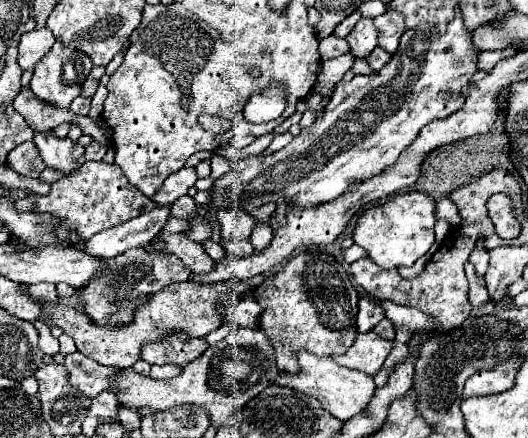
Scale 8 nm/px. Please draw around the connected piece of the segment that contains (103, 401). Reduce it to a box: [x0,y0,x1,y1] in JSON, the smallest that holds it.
[89,391,119,417]

